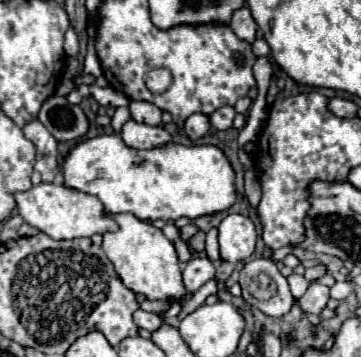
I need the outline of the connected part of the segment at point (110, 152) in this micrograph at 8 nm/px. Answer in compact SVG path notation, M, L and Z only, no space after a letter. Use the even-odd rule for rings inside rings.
M104 134L96 136L92 140L80 142L66 158L64 166L64 184L74 186L76 190L82 190L86 194L98 196L104 204L106 212L110 214L134 214L138 220L178 220L182 216L196 220L200 216L210 216L216 212L228 210L236 202L236 186L234 186L234 168L228 160L228 156L212 144L176 144L168 142L150 150L140 152L128 148L118 134Z

